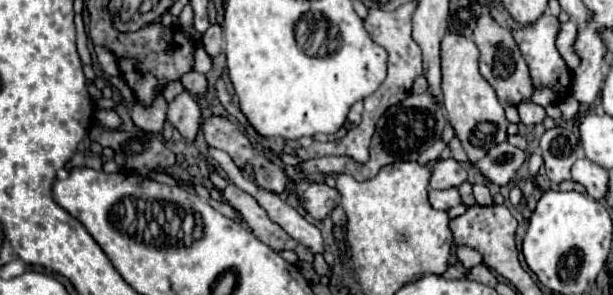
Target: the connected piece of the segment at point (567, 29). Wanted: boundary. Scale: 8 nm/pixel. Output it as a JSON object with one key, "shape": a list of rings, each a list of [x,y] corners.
{"shape":[[[566,22],[566,24],[560,24],[558,36],[556,36],[556,48],[558,48],[562,60],[566,62],[566,66],[568,66],[570,70],[576,70],[578,64],[580,64],[580,58],[576,58],[576,54],[574,54],[574,50],[572,50],[576,32],[578,32],[576,24],[574,24],[574,22]]]}

